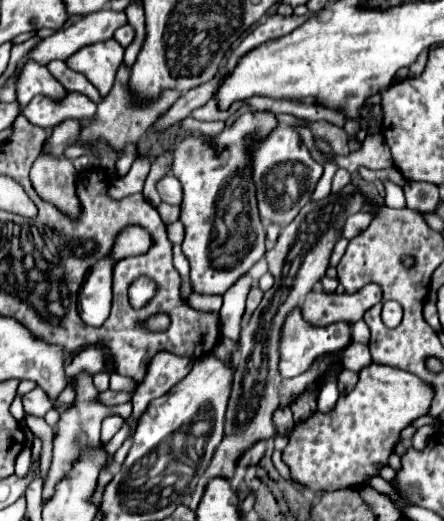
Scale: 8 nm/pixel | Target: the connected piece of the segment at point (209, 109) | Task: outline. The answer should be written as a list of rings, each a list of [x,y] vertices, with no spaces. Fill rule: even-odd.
[[[212,98],[208,104],[196,108],[191,116],[196,120],[226,120],[230,114],[232,114],[232,110],[218,110],[216,100]]]

